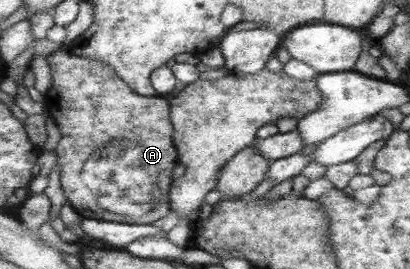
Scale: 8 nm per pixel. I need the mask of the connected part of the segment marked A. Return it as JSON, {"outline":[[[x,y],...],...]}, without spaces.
{"outline":[[[63,48],[56,50],[49,55],[49,66],[53,74],[53,87],[45,96],[46,112],[51,116],[52,121],[58,126],[62,135],[58,142],[55,152],[57,153],[57,164],[61,166],[60,182],[62,191],[70,205],[83,219],[95,218],[97,220],[106,220],[109,222],[122,222],[123,224],[151,224],[159,218],[165,218],[172,212],[171,188],[175,181],[176,168],[180,165],[180,154],[178,153],[176,142],[174,140],[174,125],[172,122],[172,106],[170,101],[164,96],[147,97],[136,94],[132,87],[121,77],[117,76],[117,71],[103,61],[76,56],[70,51],[64,51]]]}

